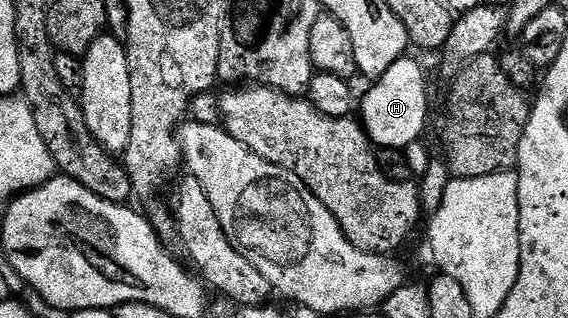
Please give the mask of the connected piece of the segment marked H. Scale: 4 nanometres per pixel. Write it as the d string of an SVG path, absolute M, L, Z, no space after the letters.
M402 57L380 75L373 87L359 103L359 122L369 134L369 140L378 148L409 146L425 131L425 122L429 119L429 83L425 80L425 71L410 57Z

